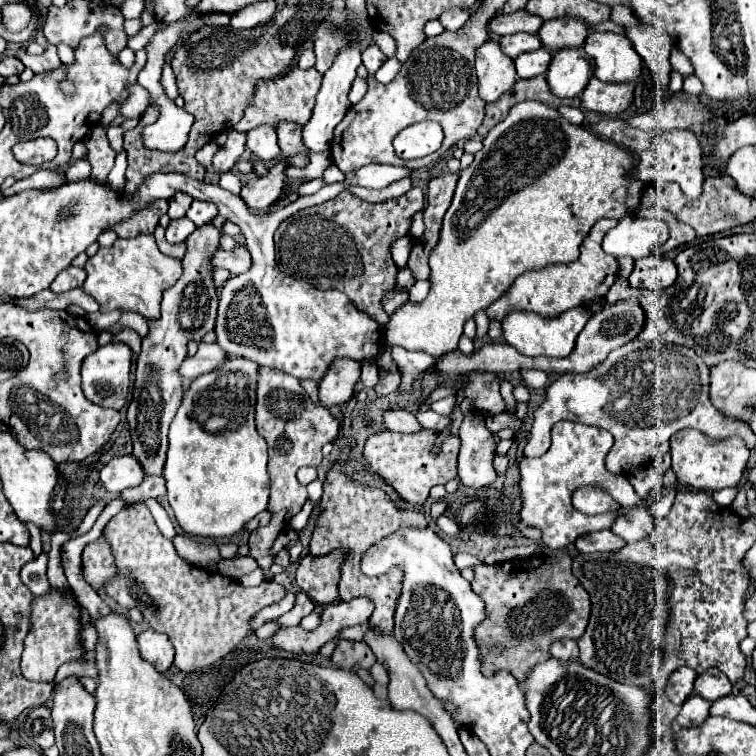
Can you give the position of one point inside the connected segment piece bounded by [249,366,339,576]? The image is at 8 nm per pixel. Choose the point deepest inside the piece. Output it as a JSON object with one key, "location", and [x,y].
{"location":[295,429]}

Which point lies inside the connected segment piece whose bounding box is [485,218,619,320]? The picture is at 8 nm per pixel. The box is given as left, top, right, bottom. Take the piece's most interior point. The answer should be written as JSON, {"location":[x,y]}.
{"location":[549,291]}

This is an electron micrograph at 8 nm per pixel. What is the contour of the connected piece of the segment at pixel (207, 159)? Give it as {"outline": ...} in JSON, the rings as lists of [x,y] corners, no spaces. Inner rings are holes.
{"outline":[[[207,142],[203,148],[199,148],[199,152],[195,154],[195,158],[199,160],[199,164],[203,164],[205,168],[209,168],[211,166],[211,158],[213,158],[213,154],[215,154],[217,148],[219,146],[215,142]]]}

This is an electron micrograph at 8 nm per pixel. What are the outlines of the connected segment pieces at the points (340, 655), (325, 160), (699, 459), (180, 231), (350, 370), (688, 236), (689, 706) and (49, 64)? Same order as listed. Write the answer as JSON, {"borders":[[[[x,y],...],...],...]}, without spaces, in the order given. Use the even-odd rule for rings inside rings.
{"borders":[[[[341,640],[333,654],[331,654],[331,662],[337,668],[351,668],[353,664],[359,664],[363,668],[371,668],[375,664],[375,656],[371,652],[371,648],[363,642],[353,642],[353,640]]],[[[330,149],[321,153],[312,153],[310,162],[305,168],[297,168],[290,166],[287,169],[288,178],[297,179],[315,179],[323,176],[324,171],[333,164]]],[[[685,428],[671,438],[671,458],[673,472],[677,474],[677,482],[685,484],[689,490],[721,490],[737,486],[743,470],[747,466],[749,448],[739,440],[739,436],[731,436],[727,440],[711,440],[693,428]]],[[[187,218],[171,220],[167,226],[167,242],[171,242],[171,244],[183,242],[193,230],[195,230],[195,224],[191,224],[191,220],[187,220]]],[[[335,360],[331,362],[331,368],[327,370],[327,376],[319,382],[319,400],[325,406],[343,404],[351,400],[353,386],[359,380],[359,362],[355,360]]],[[[665,214],[663,218],[665,218],[667,226],[669,226],[669,240],[661,246],[663,254],[677,248],[677,246],[683,246],[683,244],[689,244],[695,240],[695,230],[691,226],[679,222],[673,214]]],[[[691,694],[683,702],[681,712],[677,714],[679,726],[687,728],[687,726],[699,726],[699,724],[703,724],[705,718],[709,716],[709,706],[711,706],[711,702],[703,700],[699,694]]],[[[47,46],[47,50],[39,56],[33,56],[33,54],[27,54],[27,52],[17,52],[15,54],[27,68],[31,68],[35,74],[39,72],[47,72],[47,70],[55,70],[61,66],[61,60],[57,56],[57,48],[55,46]]]]}

